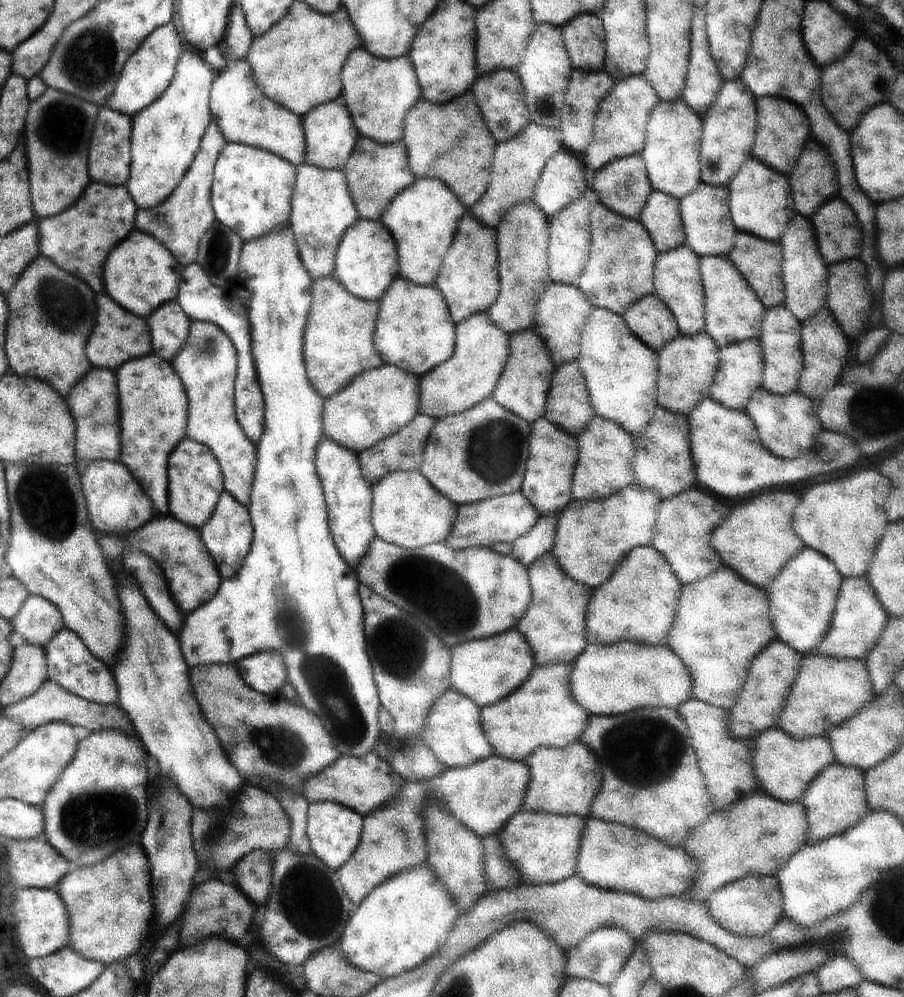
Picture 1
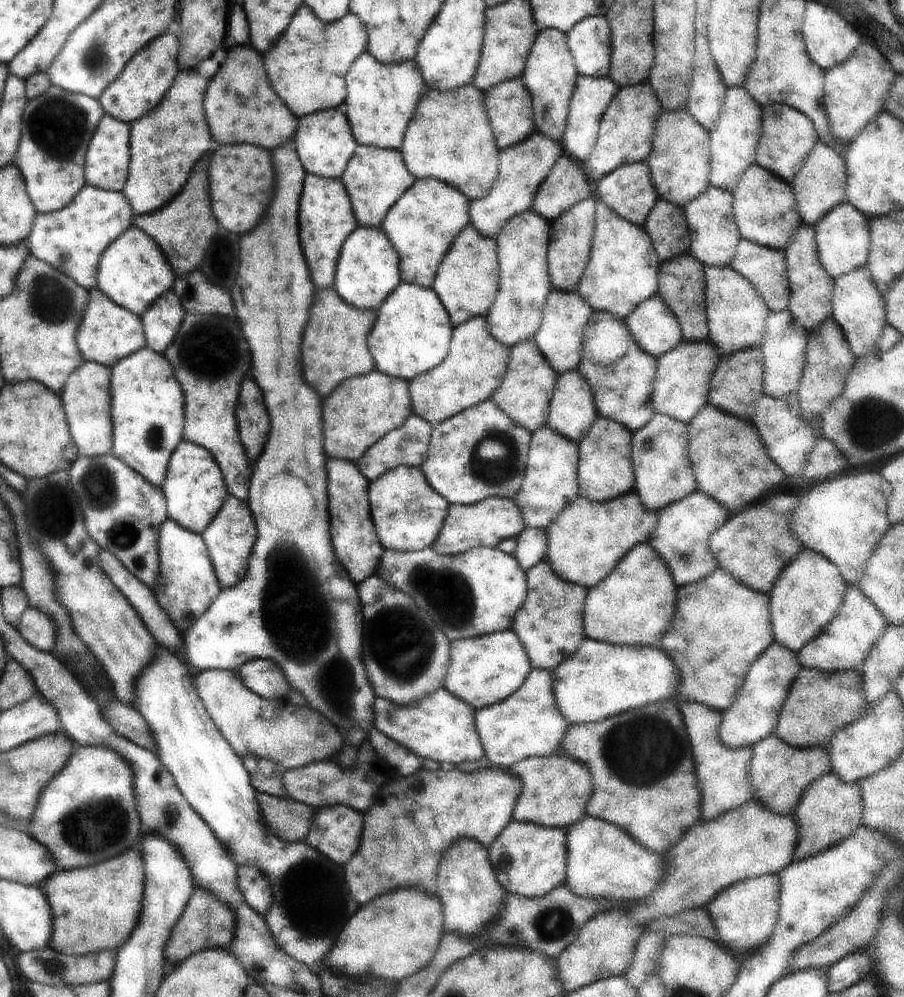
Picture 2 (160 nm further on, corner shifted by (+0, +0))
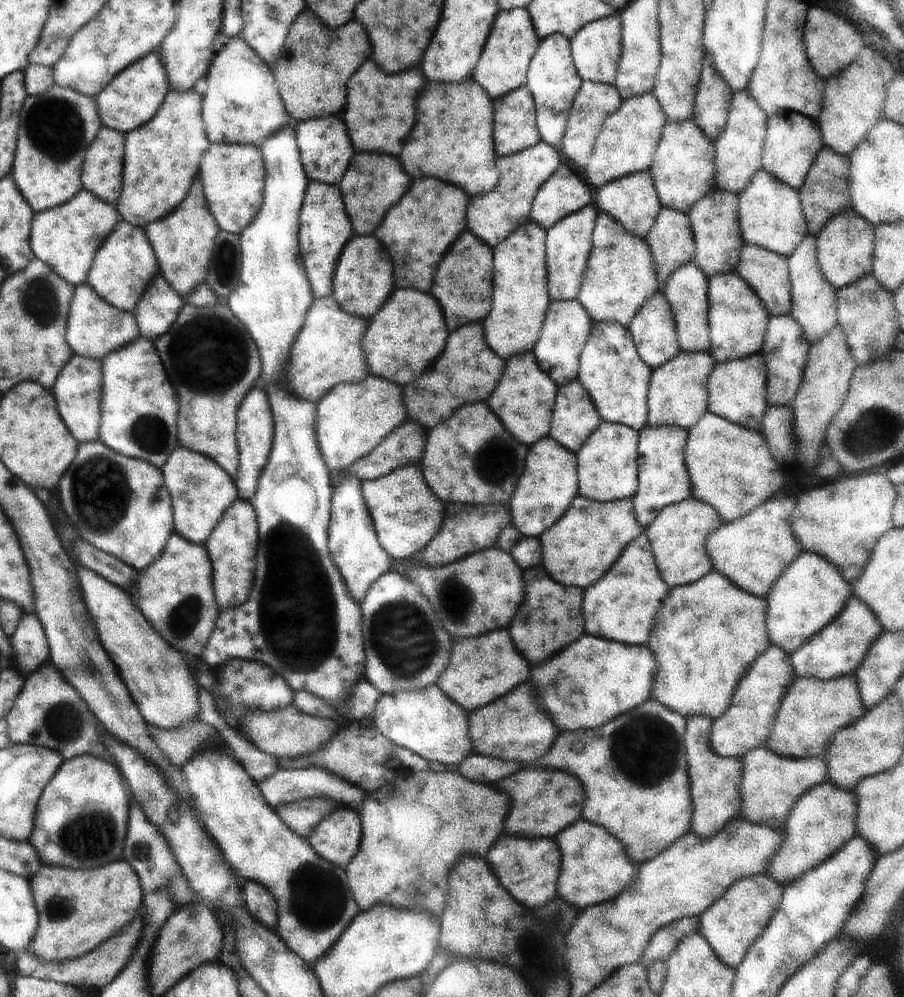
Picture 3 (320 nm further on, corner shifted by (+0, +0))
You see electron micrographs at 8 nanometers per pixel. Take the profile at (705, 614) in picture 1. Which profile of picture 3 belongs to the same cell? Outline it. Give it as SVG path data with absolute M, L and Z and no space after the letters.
M714 571L689 585L674 587L664 606L657 620L658 632L654 634L654 638L650 638L650 644L647 644L655 655L658 654L656 658L660 662L660 671L652 686L651 698L687 717L702 715L712 720L717 719L730 706L738 680L744 676L746 668L766 649L775 645L766 630L769 622L769 600L742 590L725 575Z

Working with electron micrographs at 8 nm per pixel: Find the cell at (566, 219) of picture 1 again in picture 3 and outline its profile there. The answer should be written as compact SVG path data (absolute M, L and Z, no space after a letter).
M585 206L577 213L569 214L550 229L550 242L545 242L545 246L550 246L550 294L554 301L574 300L579 293L586 268L588 268L588 258L592 252L592 234L594 234L594 220L596 220L596 208Z

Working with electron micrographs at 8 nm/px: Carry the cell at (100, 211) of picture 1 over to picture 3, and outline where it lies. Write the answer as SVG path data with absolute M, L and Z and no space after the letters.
M86 188L73 201L52 210L37 213L33 226L33 249L38 259L54 267L77 287L89 282L89 276L102 245L120 225L119 208Z

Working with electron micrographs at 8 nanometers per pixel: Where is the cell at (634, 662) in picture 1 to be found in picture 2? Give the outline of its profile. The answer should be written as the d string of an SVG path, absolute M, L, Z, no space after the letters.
M588 637L582 641L582 650L578 650L570 662L561 662L552 672L556 678L556 704L570 726L597 723L614 714L669 700L670 696L676 696L680 686L680 667L660 648L614 646Z

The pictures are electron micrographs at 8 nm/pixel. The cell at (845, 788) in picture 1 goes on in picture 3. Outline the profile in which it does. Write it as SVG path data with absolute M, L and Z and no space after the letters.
M830 780L823 782L821 785L816 785L806 792L793 806L793 810L784 826L784 844L778 850L778 854L770 860L770 866L768 866L766 873L772 876L776 882L788 885L793 880L800 878L804 873L816 869L818 865L821 865L832 857L834 853L844 848L857 835L857 814L858 798L855 792L837 787Z

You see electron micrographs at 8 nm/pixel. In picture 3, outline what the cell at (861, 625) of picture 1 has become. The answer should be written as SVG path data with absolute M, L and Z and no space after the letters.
M852 597L845 606L844 612L792 654L796 677L812 677L827 681L837 679L838 676L852 675L852 672L856 672L856 668L862 664L868 650L871 650L872 642L881 634L881 623L870 606L858 597Z

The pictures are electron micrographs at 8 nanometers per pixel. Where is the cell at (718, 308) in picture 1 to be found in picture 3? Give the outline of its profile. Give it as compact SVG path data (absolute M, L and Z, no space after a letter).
M704 272L709 284L709 319L708 336L712 339L712 355L719 363L733 361L744 357L752 357L753 354L760 353L765 349L766 339L769 337L770 314L769 307L761 301L753 287L749 285L736 273L726 273L711 277Z

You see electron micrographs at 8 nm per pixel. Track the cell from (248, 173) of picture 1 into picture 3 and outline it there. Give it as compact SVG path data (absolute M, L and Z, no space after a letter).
M213 143L209 146L208 152L202 158L199 177L206 182L206 198L210 198L210 210L214 210L214 218L222 230L232 234L240 234L249 224L255 220L258 212L264 204L265 178L262 168L262 150L256 145L243 145L232 143Z

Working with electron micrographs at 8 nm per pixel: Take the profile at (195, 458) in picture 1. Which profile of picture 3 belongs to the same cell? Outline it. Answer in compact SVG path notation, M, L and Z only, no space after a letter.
M181 446L169 454L162 469L166 470L165 486L170 486L169 493L174 494L173 523L178 526L174 532L204 545L228 507L239 499L236 483L219 463Z

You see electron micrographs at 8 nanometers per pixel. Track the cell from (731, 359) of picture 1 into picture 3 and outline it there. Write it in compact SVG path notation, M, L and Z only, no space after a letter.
M762 353L733 361L718 363L709 378L709 409L730 422L761 432L766 410L766 364Z

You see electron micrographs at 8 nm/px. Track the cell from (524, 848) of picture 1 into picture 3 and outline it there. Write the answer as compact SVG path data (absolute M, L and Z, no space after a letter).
M504 834L485 859L501 885L524 907L541 907L557 897L562 860L556 839Z

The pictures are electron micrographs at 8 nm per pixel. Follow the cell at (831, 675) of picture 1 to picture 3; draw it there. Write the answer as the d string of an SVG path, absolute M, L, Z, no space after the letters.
M846 675L827 681L796 677L782 701L773 732L765 746L778 755L795 759L823 757L827 751L826 744L830 744L832 736L836 736L840 728L844 729L860 721L866 712L868 708L861 698L860 686L855 676Z

